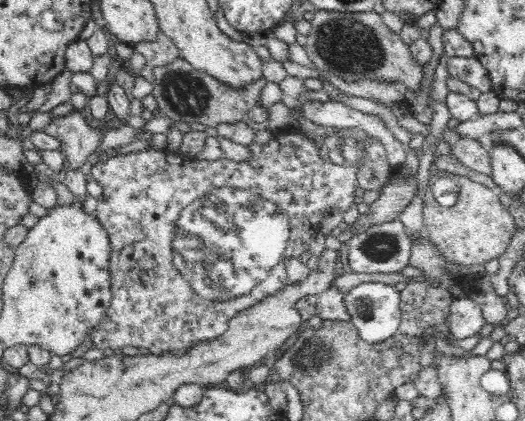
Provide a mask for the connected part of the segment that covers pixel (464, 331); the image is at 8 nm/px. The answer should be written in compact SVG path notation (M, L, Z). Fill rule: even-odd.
M456 297L450 301L450 330L457 338L475 336L483 325L482 308L473 299Z

